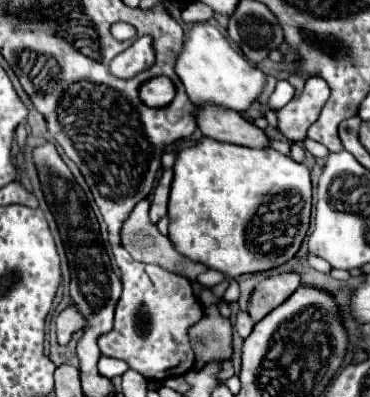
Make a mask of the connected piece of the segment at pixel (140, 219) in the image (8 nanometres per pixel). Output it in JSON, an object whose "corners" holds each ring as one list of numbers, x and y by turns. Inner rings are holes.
{"corners":[[141,200,133,210,131,214,127,216,127,220,123,222,123,230,121,230,121,242,123,242,123,248,139,262,147,262,147,264,157,264,161,268,165,268,167,272,173,272,173,274,181,274,189,280,195,280,201,272,207,270,207,266,199,264,199,262,193,262,189,258,185,258,181,252,175,250,175,246,171,244,171,240,167,236,163,236,155,224,151,224,149,216,147,216,147,210,149,210,149,202,147,200]]}

